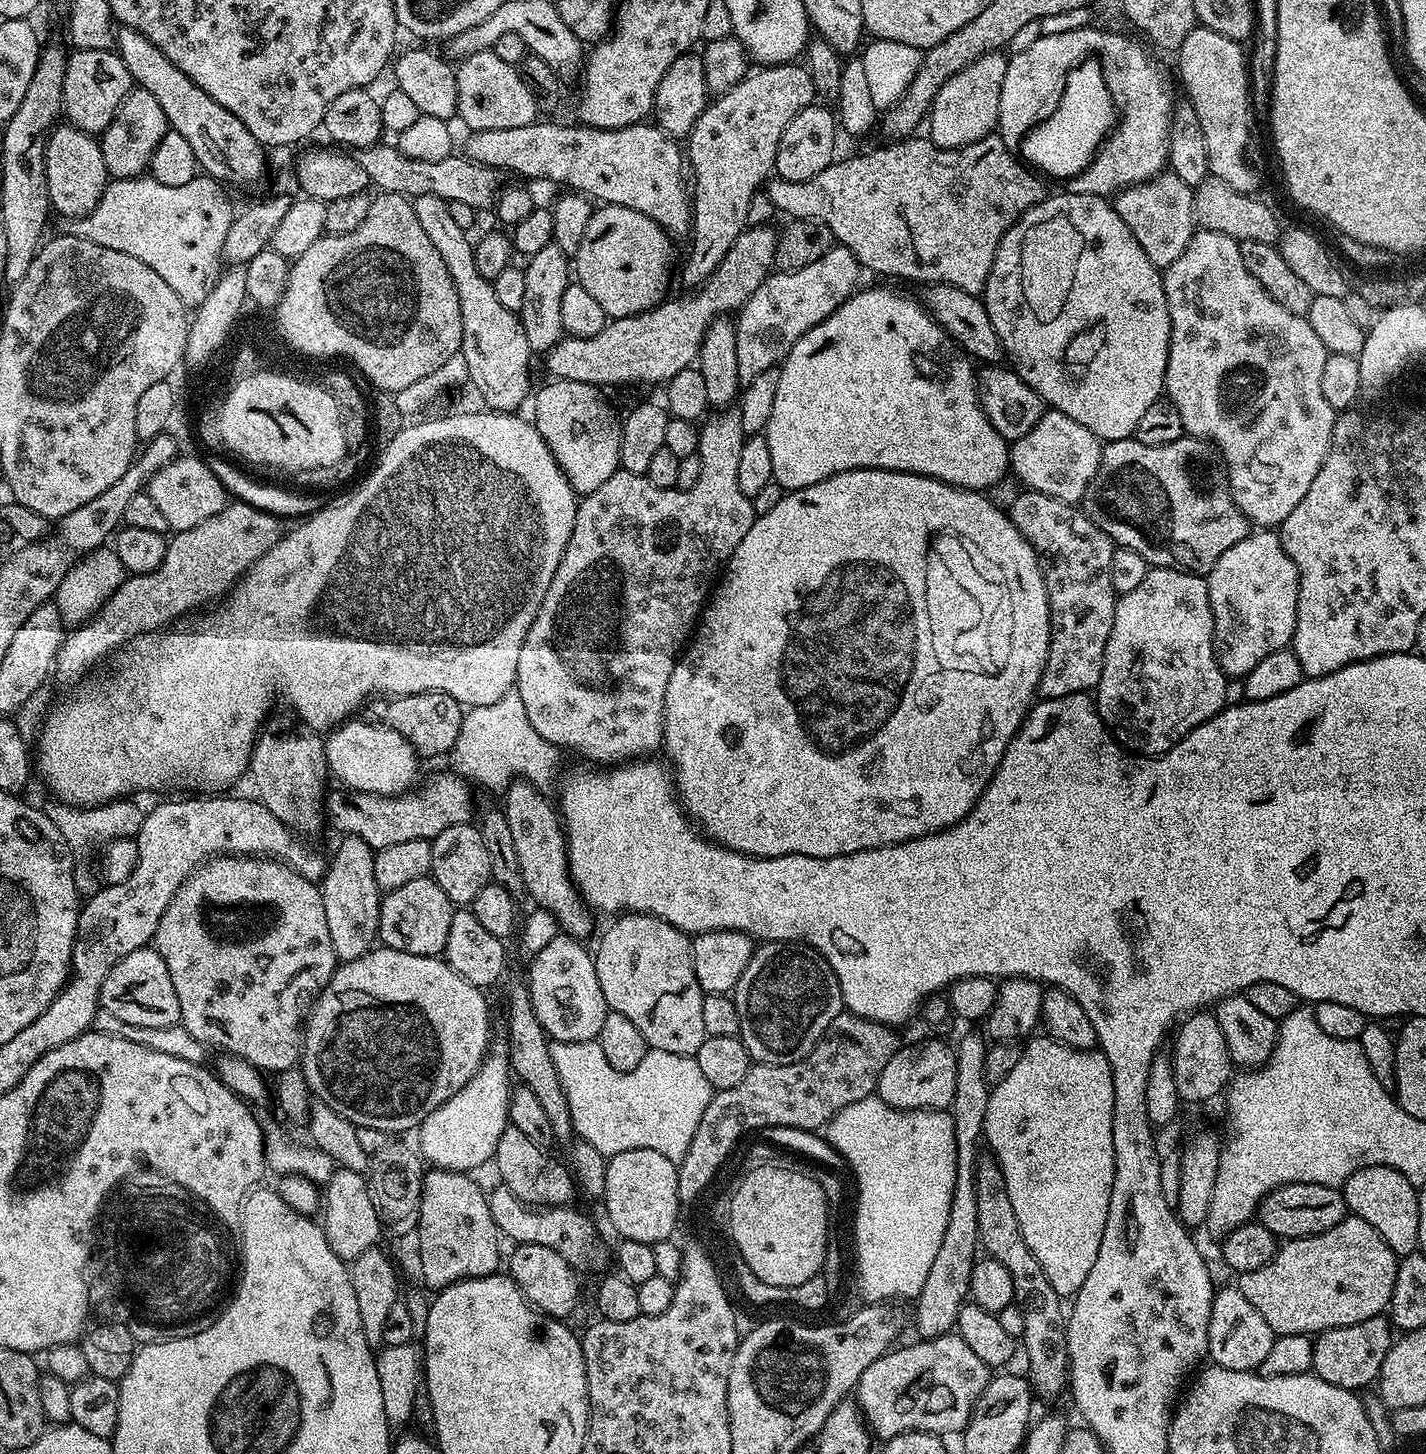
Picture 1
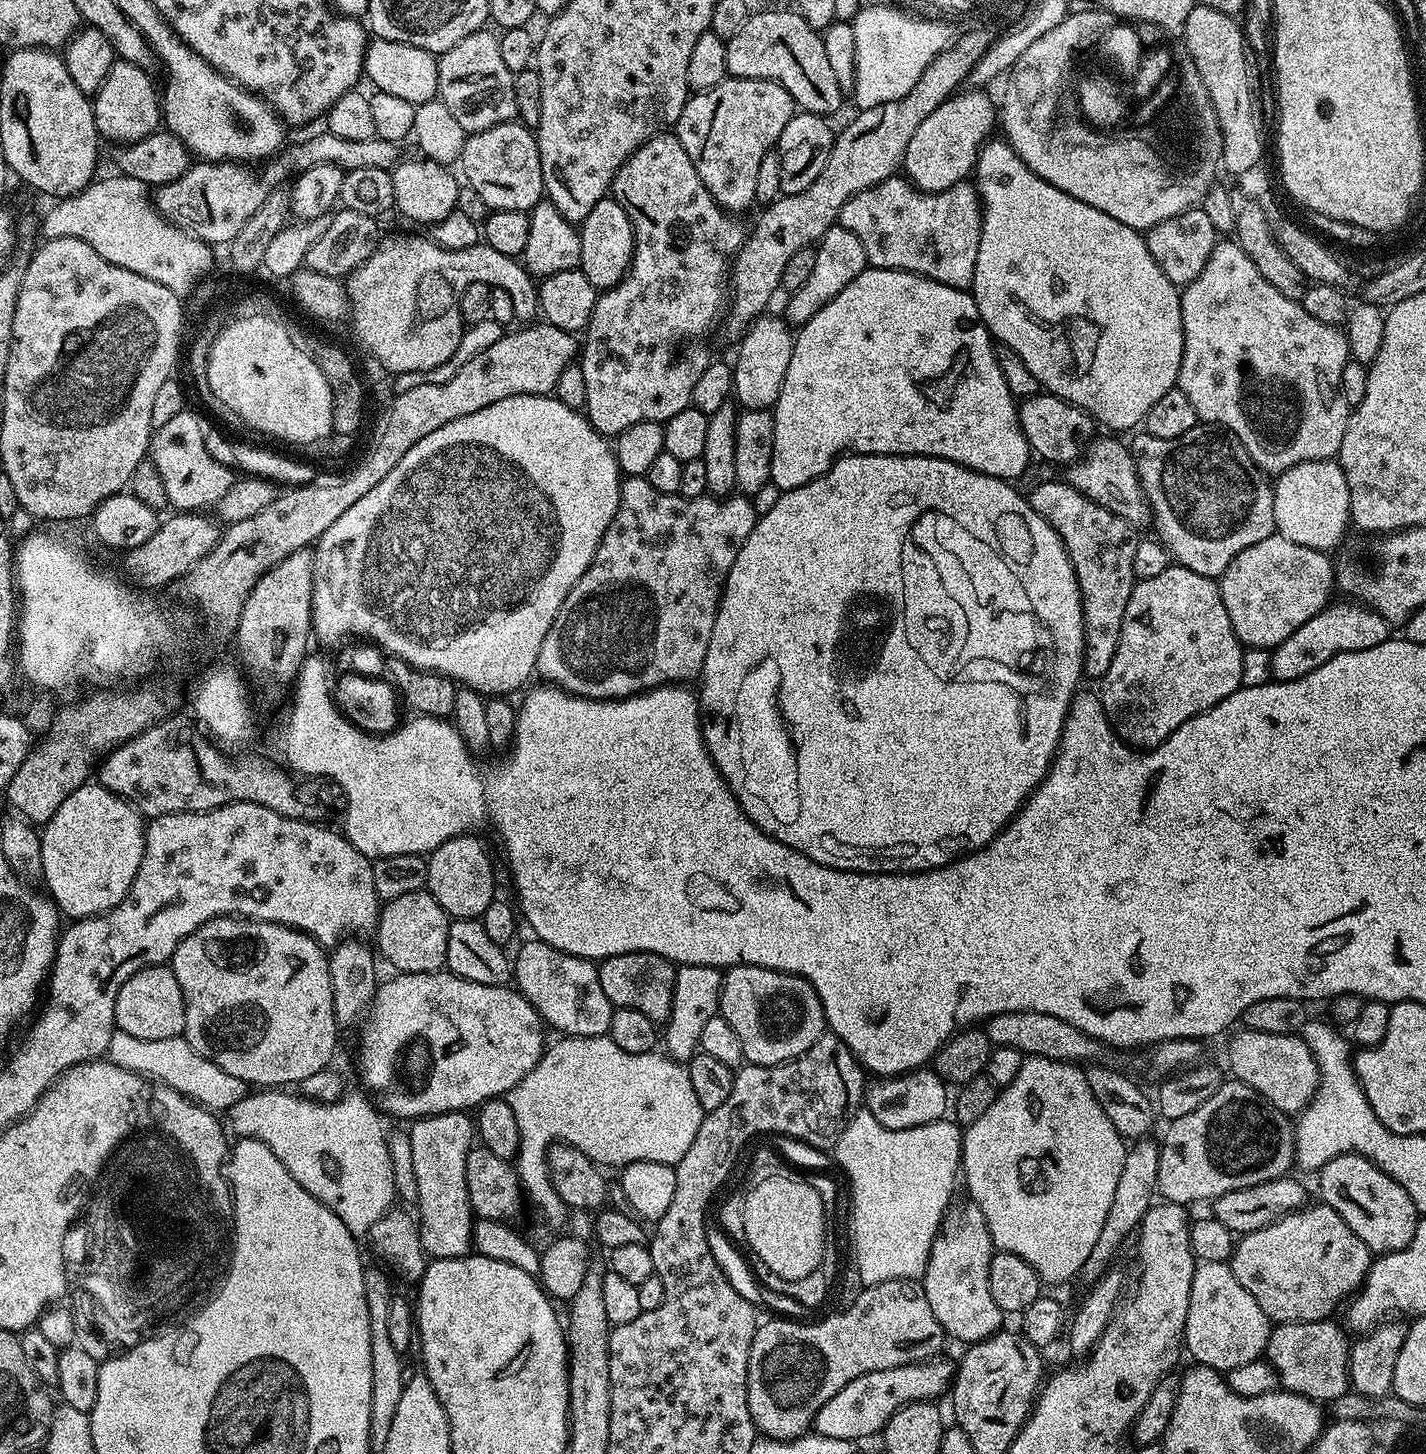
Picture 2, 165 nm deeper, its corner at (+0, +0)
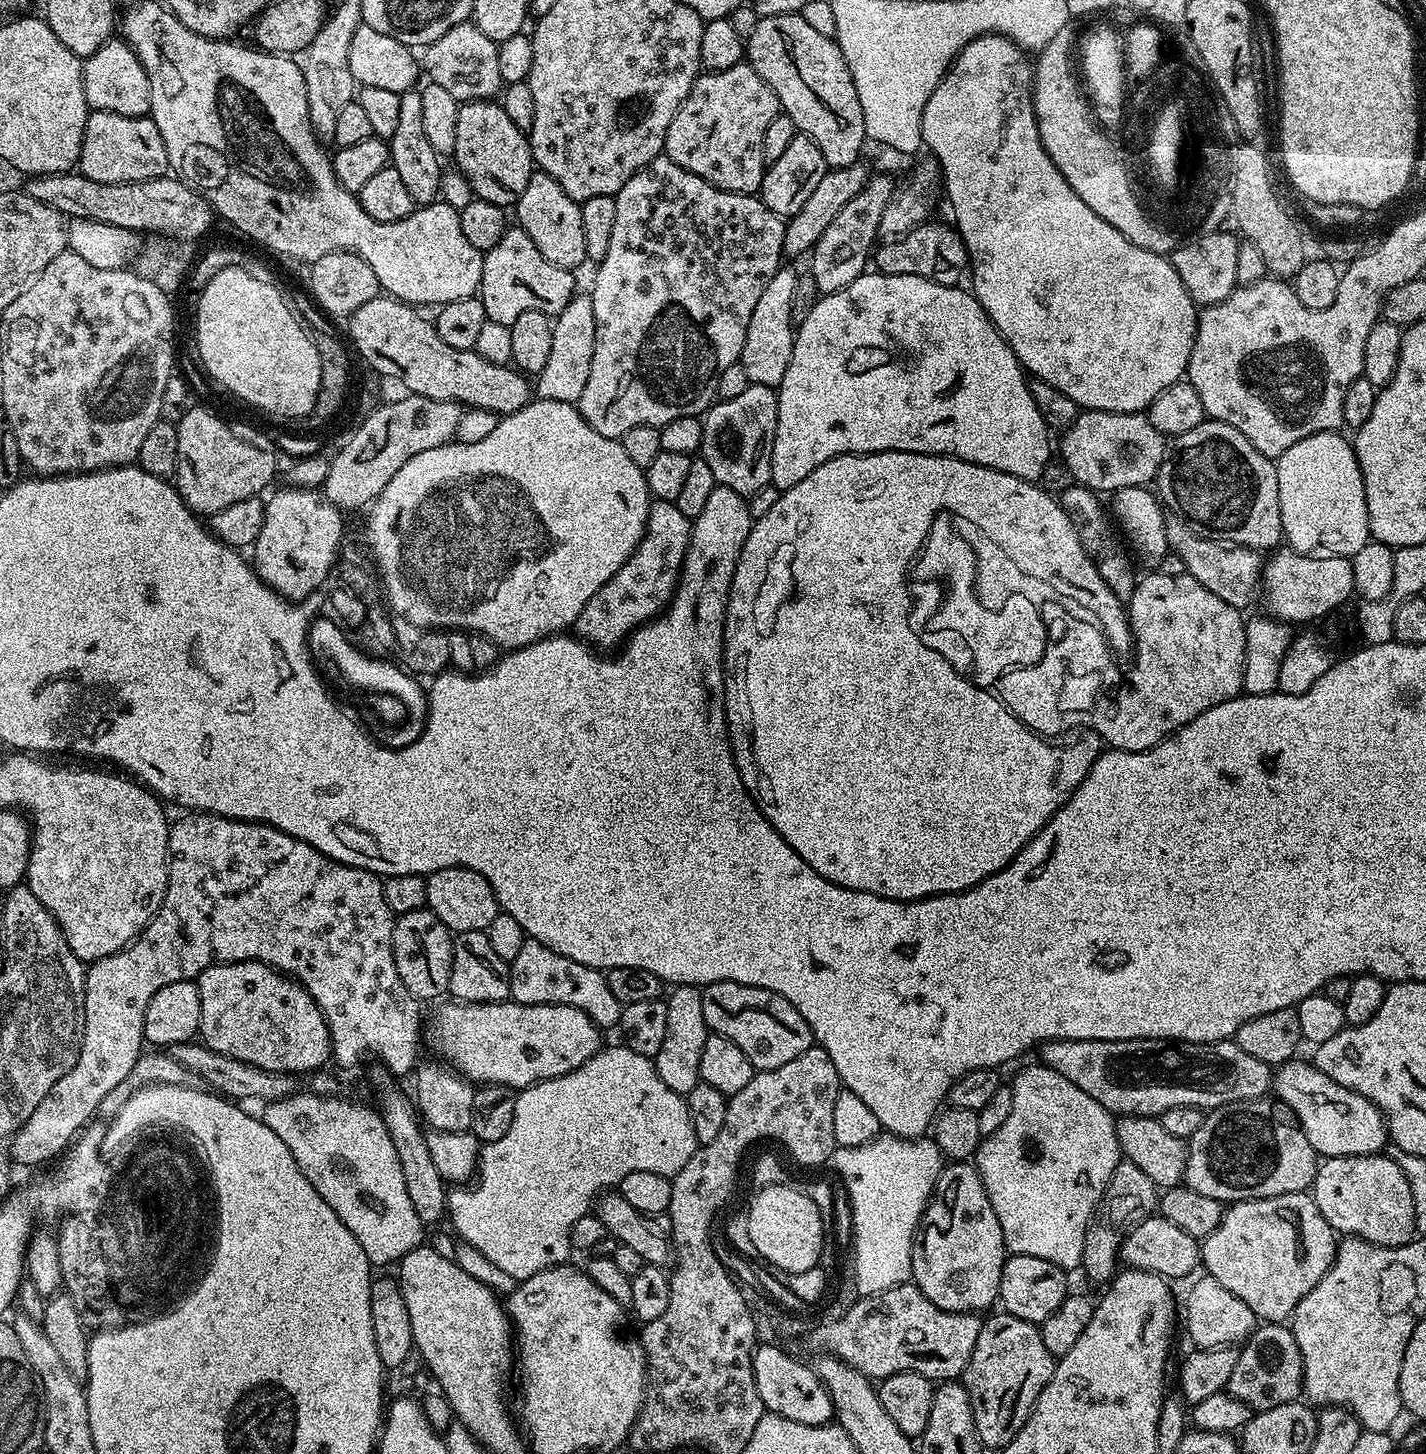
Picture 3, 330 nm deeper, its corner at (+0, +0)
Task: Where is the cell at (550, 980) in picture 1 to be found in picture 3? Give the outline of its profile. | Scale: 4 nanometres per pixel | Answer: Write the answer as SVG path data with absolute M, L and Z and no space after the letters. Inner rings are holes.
M525 939L522 950L518 950L518 958L510 962L510 990L512 991L511 999L517 1004L561 1004L570 1006L586 1013L596 1027L601 1030L607 1028L615 1029L620 1023L620 1009L622 1005L608 985L608 977L599 968L582 966L582 962L574 962L574 958L566 958L546 946L542 946L536 939Z

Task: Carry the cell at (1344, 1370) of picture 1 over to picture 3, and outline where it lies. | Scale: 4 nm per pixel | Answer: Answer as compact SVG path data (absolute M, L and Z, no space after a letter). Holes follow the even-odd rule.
M1264 1322L1239 1349L1229 1384L1231 1395L1261 1410L1299 1401L1304 1387L1304 1359L1291 1327L1284 1322Z

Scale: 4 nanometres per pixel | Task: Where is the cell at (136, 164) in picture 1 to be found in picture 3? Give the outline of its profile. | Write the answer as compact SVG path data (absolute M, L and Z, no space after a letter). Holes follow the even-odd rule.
M113 38L107 40L94 54L83 61L82 86L86 102L92 112L109 112L123 116L148 116L150 113L150 82L146 70L136 57L136 49L127 40Z

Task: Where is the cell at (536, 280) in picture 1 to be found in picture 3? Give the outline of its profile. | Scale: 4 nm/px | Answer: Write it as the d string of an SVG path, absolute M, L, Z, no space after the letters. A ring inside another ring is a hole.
M539 170L533 171L526 190L522 190L514 205L514 211L524 227L523 235L538 246L542 258L569 270L576 270L580 263L585 263L586 238L582 234L580 204L570 199L554 178Z

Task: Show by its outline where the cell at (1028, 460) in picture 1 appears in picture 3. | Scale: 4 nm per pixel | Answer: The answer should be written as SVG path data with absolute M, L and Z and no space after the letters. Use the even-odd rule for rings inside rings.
M1174 522L1168 524L1168 547L1171 555L1176 556L1182 565L1183 571L1187 575L1192 576L1198 582L1202 582L1202 586L1206 586L1208 590L1214 594L1218 594L1218 598L1222 598L1222 602L1226 602L1230 606L1241 610L1247 609L1246 606L1252 600L1252 595L1257 595L1258 585L1262 580L1262 556L1259 552L1253 552L1251 548L1233 548L1225 546L1223 543L1209 540L1207 536L1197 536L1187 524L1183 522Z

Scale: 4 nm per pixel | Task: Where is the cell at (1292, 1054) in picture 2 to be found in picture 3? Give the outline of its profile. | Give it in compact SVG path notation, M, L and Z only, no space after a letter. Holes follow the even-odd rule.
M1291 1058L1279 1065L1274 1072L1274 1092L1280 1095L1279 1103L1285 1109L1289 1108L1293 1112L1295 1123L1300 1125L1300 1129L1306 1134L1310 1146L1321 1157L1330 1156L1371 1156L1385 1151L1384 1144L1388 1140L1388 1130L1384 1127L1384 1115L1377 1110L1366 1098L1362 1098L1358 1093L1346 1090L1346 1086L1338 1086L1330 1077L1318 1070L1315 1063L1308 1064L1301 1058Z

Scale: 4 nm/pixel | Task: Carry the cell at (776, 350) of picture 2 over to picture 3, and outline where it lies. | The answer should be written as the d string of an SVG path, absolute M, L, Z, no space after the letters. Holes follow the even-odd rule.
M787 266L777 268L776 273L762 290L762 298L758 298L758 306L754 306L754 314L750 314L750 326L746 330L746 342L742 346L742 354L739 358L742 366L745 367L749 384L776 388L786 374L786 366L792 364L794 339L792 299L797 275L797 269Z

